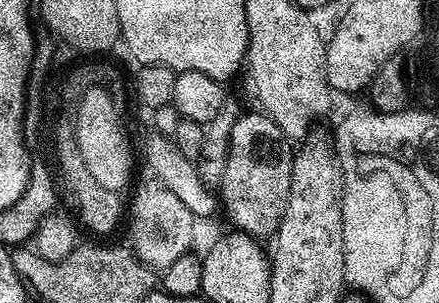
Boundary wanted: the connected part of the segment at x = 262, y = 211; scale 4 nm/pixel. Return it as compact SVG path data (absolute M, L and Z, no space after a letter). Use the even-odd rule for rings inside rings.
M263 112L256 113L245 114L242 118L240 115L233 119L227 166L223 168L223 180L219 187L219 206L223 214L225 210L226 216L237 225L234 227L238 231L248 232L258 239L265 240L276 234L283 220L283 212L287 212L287 196L291 196L291 168L295 146L275 124L273 118Z

